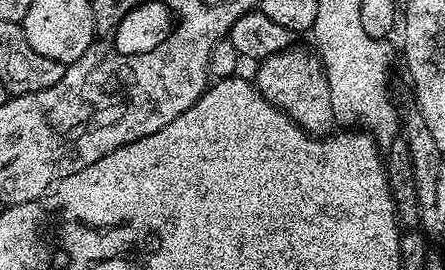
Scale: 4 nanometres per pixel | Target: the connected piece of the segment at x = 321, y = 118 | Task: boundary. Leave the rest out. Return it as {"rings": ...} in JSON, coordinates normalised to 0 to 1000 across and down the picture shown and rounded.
{"rings":[[[654,174],[629,196],[616,196],[578,244],[575,322],[629,411],[638,411],[688,493],[733,500],[753,474],[746,426],[742,311],[733,259],[724,252],[724,215],[712,193]]]}

